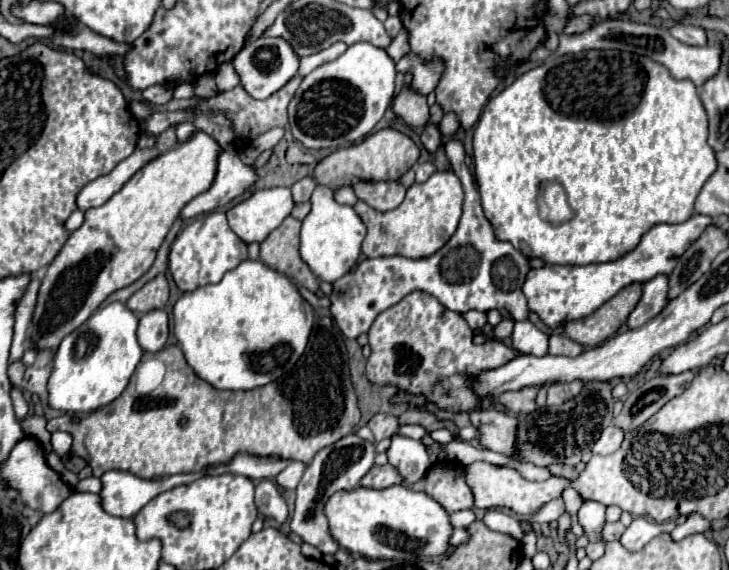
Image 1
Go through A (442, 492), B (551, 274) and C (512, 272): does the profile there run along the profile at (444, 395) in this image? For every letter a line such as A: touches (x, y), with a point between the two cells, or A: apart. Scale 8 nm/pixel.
A: apart
B: apart
C: touches (410, 293)

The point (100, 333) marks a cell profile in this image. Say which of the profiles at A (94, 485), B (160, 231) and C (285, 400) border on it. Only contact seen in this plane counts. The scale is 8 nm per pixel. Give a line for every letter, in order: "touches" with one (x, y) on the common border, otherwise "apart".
A: apart
B: touches (78, 327)
C: touches (104, 405)

